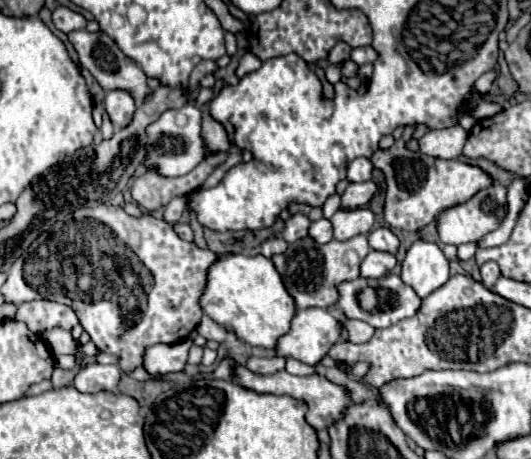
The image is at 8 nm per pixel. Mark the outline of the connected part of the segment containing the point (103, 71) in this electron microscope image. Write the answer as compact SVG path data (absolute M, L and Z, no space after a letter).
M75 30L75 32L69 34L69 40L75 46L79 62L83 64L83 68L87 68L95 76L95 80L101 84L101 88L105 92L109 92L109 90L129 90L129 94L133 94L135 102L143 102L145 98L149 98L151 88L147 84L145 72L131 58L127 58L105 32L91 34L87 30Z

